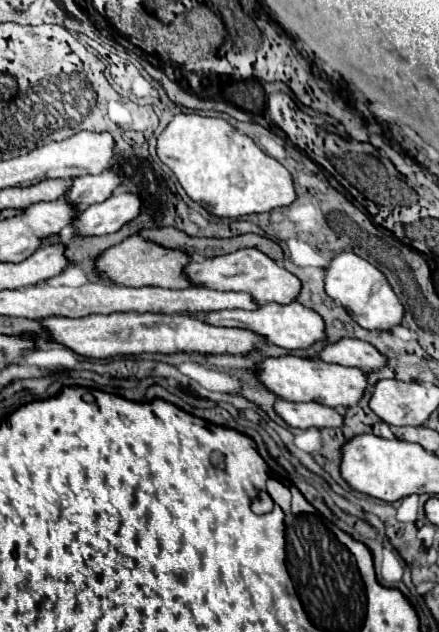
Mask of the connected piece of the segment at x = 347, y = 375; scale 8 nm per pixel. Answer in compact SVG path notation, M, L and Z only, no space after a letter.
M297 356L267 358L259 364L257 376L271 392L275 392L283 400L317 402L333 408L355 406L363 398L369 386L367 374L359 368L345 368L339 364L327 364L323 360L309 360L309 358L297 358Z

